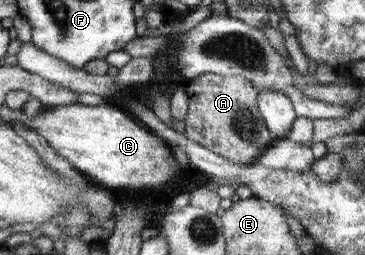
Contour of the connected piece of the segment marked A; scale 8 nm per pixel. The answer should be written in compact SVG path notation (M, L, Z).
M204 73L185 83L188 95L188 112L185 131L191 141L214 151L229 162L240 165L255 164L261 153L277 140L266 126L259 111L259 89L242 77L225 77Z

